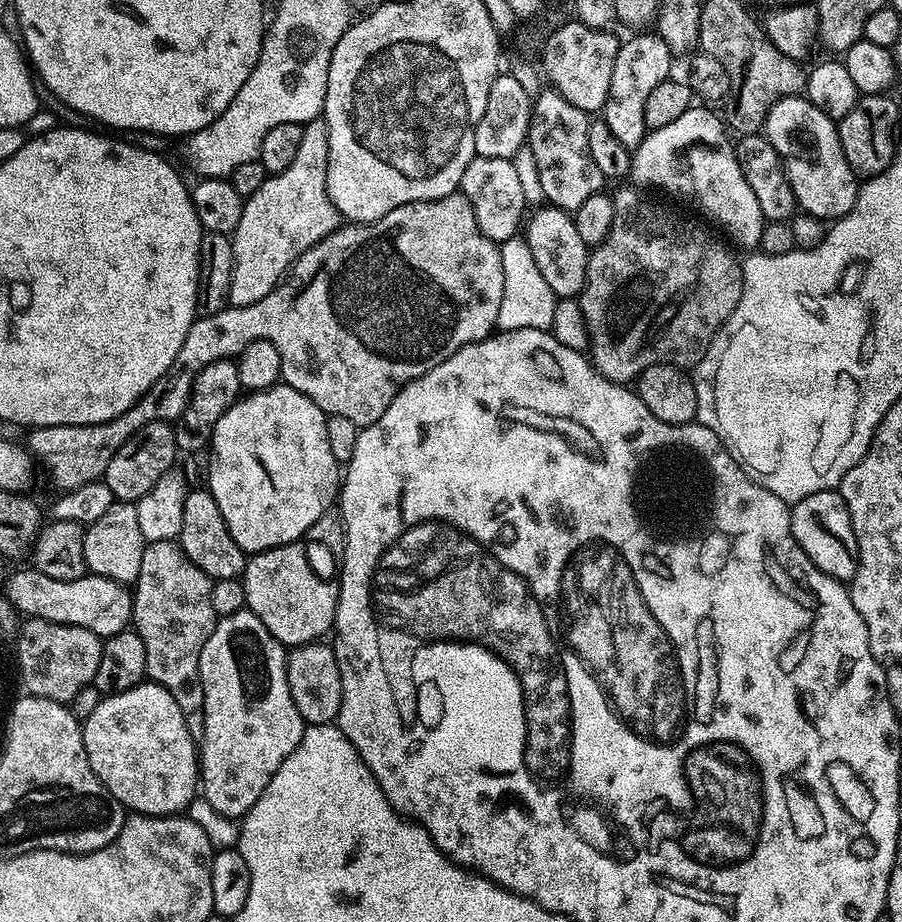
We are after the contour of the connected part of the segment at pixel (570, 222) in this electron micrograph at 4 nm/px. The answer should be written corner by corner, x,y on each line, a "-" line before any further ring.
540,206
534,212
526,220
526,239
542,278
546,278
550,290
554,290
557,298
579,297
586,282
590,245
582,242
575,219
564,209

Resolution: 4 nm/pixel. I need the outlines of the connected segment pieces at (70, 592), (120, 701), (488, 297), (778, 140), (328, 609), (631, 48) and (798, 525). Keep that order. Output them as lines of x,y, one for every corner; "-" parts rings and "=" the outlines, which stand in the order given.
28,566
21,572
14,573
9,578
8,585
3,585
2,590
8,596
13,609
17,613
25,612
25,617
82,626
101,638
125,631
132,619
133,593
125,585
110,578
89,574
73,580
59,580
=
141,682
130,690
104,696
94,714
82,722
86,758
94,774
118,798
129,813
142,816
174,816
183,813
198,796
198,744
178,710
178,702
170,698
170,690
151,682
=
457,190
451,192
449,196
443,196
437,200
419,200
418,202
410,202
406,206
398,206
394,210
390,210
390,214
378,218
372,224
349,223
333,232
331,236
327,236
322,243
315,244
313,248
306,250
297,258
282,283
270,294
266,294
266,298
258,298
258,302
254,302
250,306
242,306
241,308
229,306
223,308
218,314
199,317
190,326
185,340
182,341
182,350
178,350
178,358
174,358
170,370
166,370
166,374
162,374
162,378
158,378
158,382
154,382
154,386
150,390
146,390
146,394
142,394
142,398
138,398
138,402
134,406
130,406
130,410
126,410
126,414
118,414
118,418
97,424
63,424
49,428
34,428
27,433
26,447
39,463
40,460
44,463
45,470
52,475
53,482
60,487
60,490
77,488
86,482
101,479
105,470
110,466
110,458
114,458
116,451
133,434
142,430
144,424
149,424
155,420
179,421
188,405
194,378
201,370
210,366
210,362
215,360
232,360
239,356
242,350
246,350
246,346
250,342
255,340
270,342
274,346
274,350
278,350
278,354
282,358
280,374
283,383
302,394
306,394
328,416
348,418
357,426
373,424
378,422
378,418
382,418
382,414
386,414
386,406
390,406
390,402
394,402
394,398
408,381
417,380
422,374
434,370
434,366
446,362
446,358
450,358
450,354
462,350
462,346
476,344
480,340
493,335
498,322
498,310
502,307
503,285
500,244
486,238
486,234
482,234
482,230
478,230
478,218
474,218
474,206
470,206
470,202
465,198
463,192
=
803,95
787,96
770,110
762,132
784,160
788,181
801,213
835,222
852,209
858,191
858,177
850,162
846,162
846,154
842,154
837,121
822,114
822,110
=
303,543
283,544
257,552
245,563
243,582
246,608
266,626
275,640
285,646
310,644
333,631
340,597
339,583
323,580
312,569
=
644,30
639,34
632,34
629,40
625,39
618,50
618,58
614,58
614,74
610,74
610,94
606,98
602,109
602,118
606,126
610,126
610,131
614,133
614,138
622,142
630,150
634,150
644,141
646,133
649,131
646,126
646,102
648,97
657,88
658,82
669,79
673,75
672,60
674,54
670,46
655,31
=
839,491
819,492
804,496
791,505
792,533
802,550
827,576
841,582
851,582
860,565
858,542
854,538
854,526
850,522
850,510

